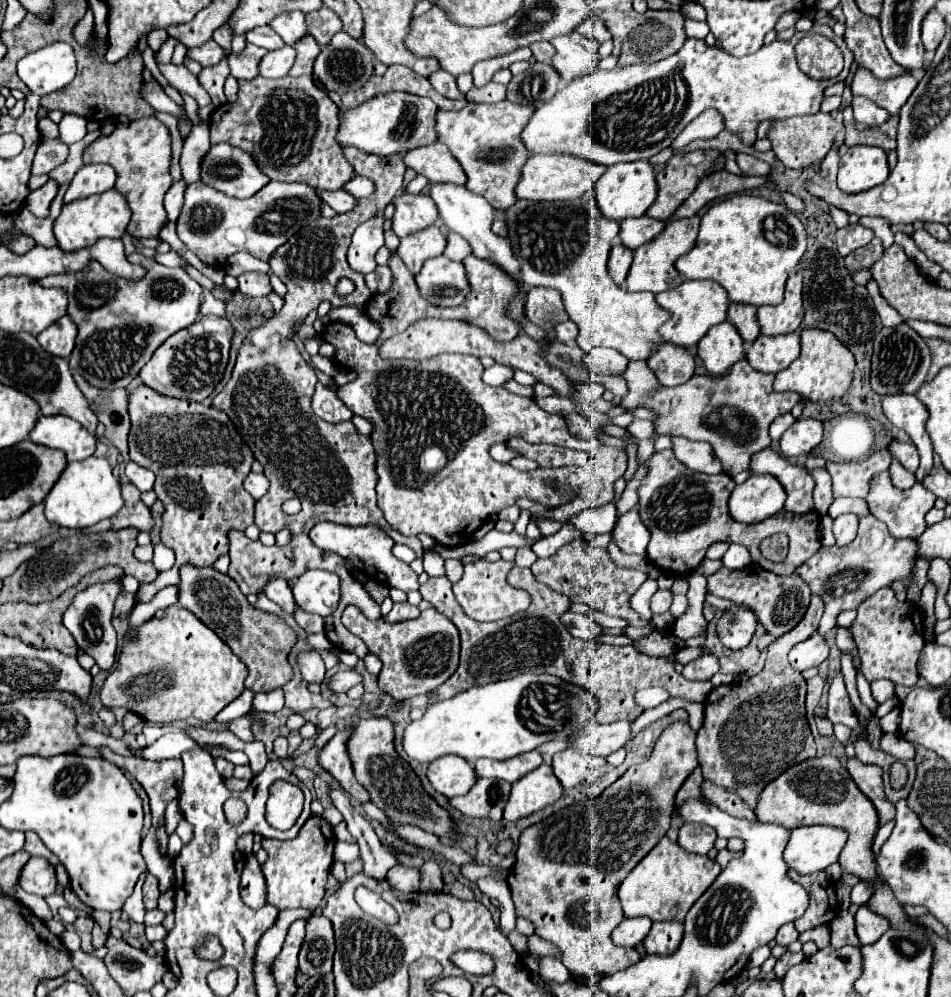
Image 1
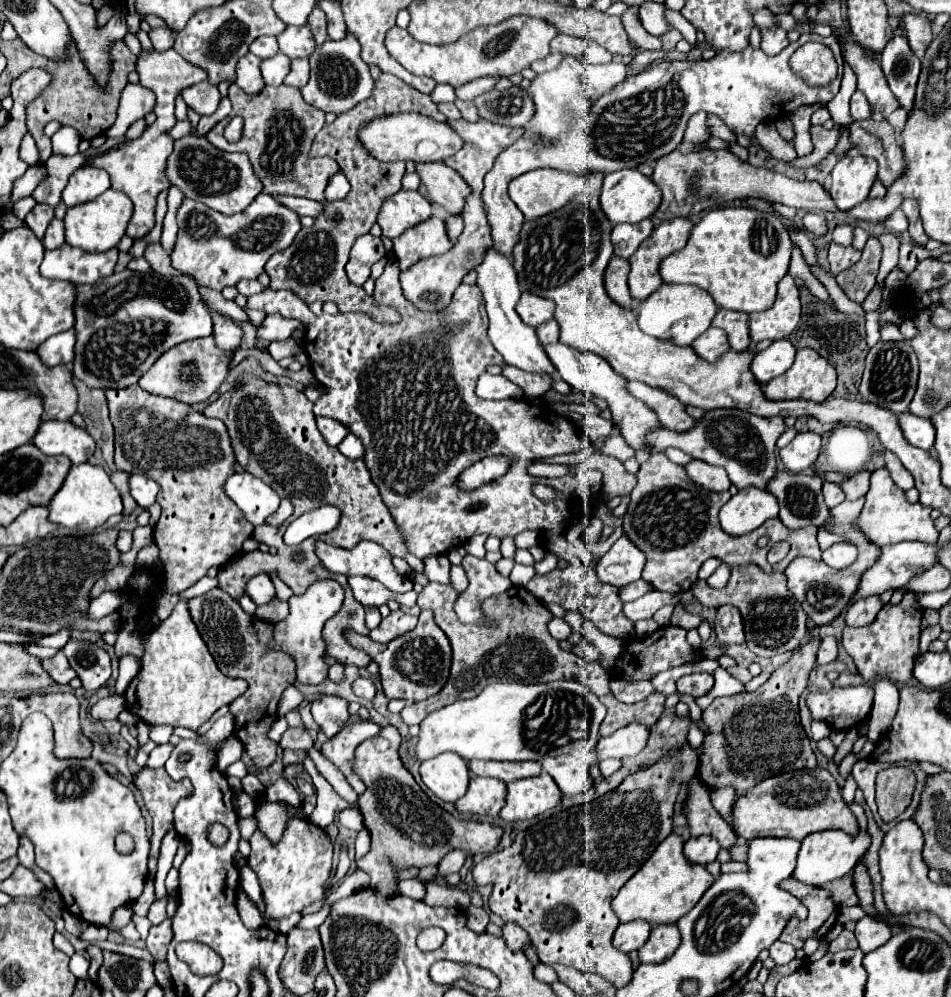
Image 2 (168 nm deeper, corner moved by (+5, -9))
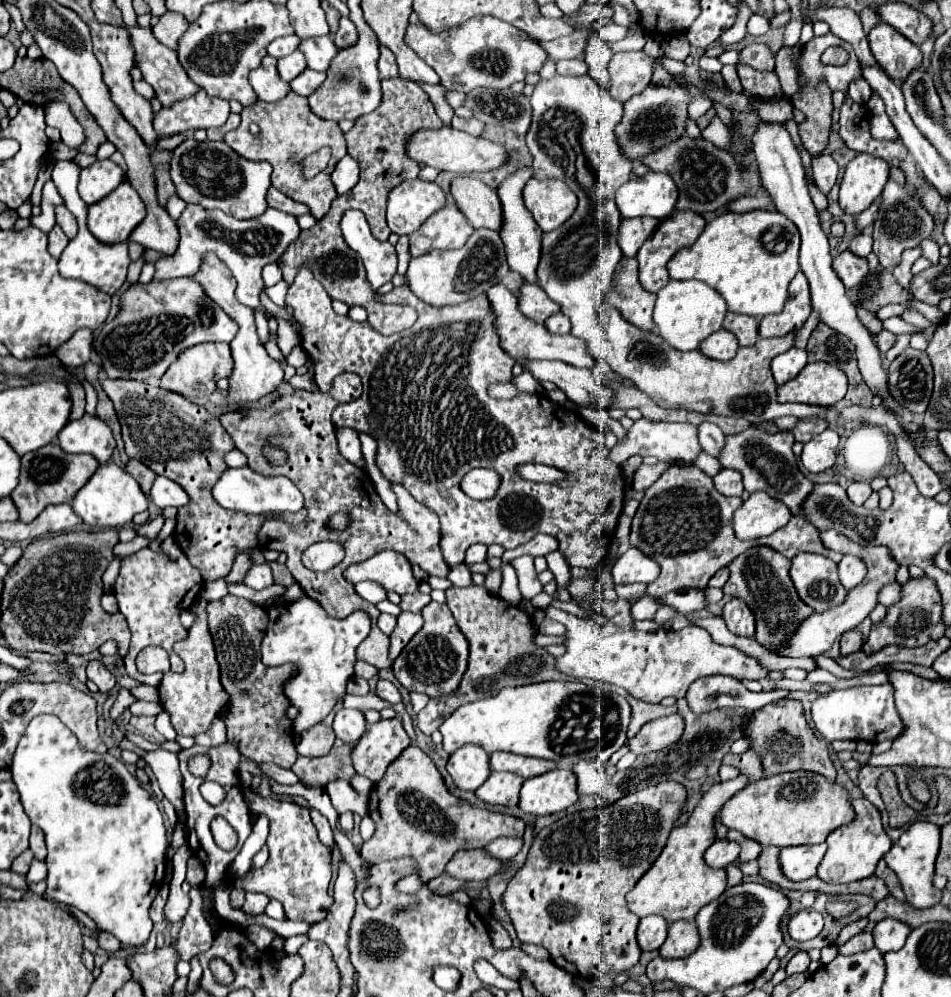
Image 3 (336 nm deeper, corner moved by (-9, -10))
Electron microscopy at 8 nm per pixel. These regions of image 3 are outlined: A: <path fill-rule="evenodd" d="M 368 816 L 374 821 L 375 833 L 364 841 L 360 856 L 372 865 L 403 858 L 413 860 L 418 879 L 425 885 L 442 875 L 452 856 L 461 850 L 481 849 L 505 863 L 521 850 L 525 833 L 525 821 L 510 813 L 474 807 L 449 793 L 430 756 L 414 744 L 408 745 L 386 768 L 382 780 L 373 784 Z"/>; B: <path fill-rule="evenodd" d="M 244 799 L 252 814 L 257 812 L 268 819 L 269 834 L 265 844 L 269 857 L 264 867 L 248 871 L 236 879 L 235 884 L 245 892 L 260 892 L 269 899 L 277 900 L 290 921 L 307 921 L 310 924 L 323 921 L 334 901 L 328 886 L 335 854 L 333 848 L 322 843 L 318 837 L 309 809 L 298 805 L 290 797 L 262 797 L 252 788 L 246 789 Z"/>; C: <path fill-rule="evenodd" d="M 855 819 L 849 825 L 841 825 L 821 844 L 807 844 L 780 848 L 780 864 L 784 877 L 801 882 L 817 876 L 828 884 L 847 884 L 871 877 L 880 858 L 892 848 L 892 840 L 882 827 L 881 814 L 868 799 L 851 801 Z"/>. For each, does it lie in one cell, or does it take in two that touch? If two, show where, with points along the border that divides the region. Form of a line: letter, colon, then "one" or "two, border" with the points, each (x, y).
A: two, border (521, 838), (501, 836), (480, 848)
B: one
C: two, border (826, 842), (826, 850), (816, 867), (817, 875)

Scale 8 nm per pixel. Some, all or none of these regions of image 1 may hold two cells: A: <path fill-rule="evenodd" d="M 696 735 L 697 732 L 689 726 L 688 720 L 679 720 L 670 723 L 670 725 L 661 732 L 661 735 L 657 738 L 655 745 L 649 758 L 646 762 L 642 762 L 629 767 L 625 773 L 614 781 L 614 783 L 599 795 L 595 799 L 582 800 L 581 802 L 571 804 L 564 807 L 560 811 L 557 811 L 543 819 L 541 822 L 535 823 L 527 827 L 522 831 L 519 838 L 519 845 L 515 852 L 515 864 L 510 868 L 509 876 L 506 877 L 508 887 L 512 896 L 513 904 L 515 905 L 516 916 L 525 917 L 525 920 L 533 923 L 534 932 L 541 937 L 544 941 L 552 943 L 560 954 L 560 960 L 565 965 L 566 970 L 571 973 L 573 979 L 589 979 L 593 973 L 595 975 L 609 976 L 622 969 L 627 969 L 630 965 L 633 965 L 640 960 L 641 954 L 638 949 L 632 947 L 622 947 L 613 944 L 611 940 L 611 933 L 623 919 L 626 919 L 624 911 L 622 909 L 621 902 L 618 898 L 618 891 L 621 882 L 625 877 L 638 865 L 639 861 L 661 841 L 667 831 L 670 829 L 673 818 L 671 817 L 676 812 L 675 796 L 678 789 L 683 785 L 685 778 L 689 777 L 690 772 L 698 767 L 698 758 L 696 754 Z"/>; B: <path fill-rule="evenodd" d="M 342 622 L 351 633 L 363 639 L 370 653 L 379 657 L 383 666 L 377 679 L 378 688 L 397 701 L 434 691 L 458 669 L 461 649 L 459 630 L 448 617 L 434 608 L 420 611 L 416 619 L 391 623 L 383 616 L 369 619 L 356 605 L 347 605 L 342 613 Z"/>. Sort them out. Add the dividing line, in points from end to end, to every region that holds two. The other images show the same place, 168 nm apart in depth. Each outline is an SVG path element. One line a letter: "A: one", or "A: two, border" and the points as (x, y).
A: one
B: one

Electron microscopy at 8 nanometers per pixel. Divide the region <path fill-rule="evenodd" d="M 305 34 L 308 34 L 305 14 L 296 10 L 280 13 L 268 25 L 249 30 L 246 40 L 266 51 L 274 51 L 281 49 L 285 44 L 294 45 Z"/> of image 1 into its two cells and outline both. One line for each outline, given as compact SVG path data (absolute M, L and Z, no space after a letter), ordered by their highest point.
M299 10L278 14L268 26L277 33L277 36L281 36L286 45L290 46L308 34L305 14Z
M268 25L249 30L246 34L246 40L247 42L252 43L252 45L262 47L262 49L265 49L266 51L281 49L286 44L281 36L277 36L277 33Z

